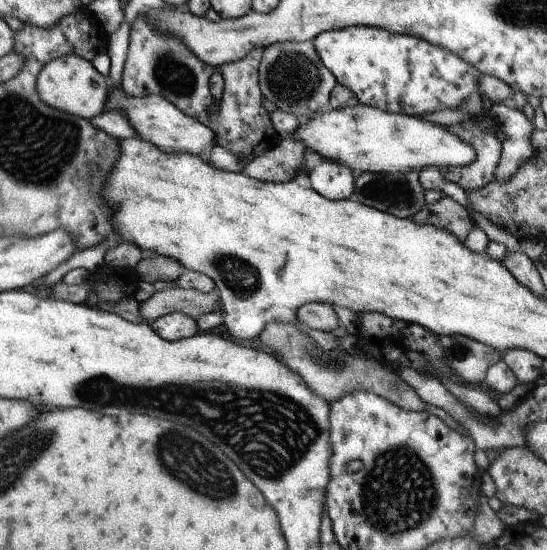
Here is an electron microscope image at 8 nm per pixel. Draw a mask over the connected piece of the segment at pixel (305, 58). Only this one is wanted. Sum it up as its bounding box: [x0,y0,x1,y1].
[257,41,337,118]

